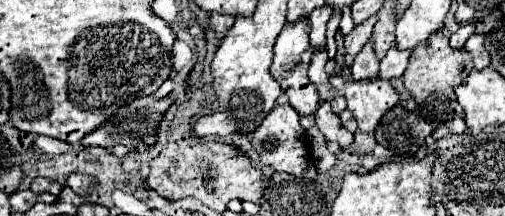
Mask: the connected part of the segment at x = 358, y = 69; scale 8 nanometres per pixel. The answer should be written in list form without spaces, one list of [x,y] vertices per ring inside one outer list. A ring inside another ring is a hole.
[[[368,40],[364,44],[364,48],[358,52],[358,56],[354,58],[350,70],[352,70],[352,78],[354,80],[366,80],[366,78],[374,78],[378,74],[378,58],[374,52],[374,44],[372,40]]]

